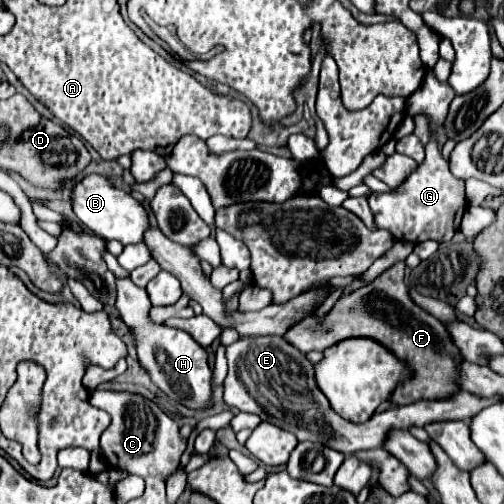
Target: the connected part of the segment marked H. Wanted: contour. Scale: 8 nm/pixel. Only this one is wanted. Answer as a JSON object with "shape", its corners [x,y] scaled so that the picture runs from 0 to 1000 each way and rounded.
{"shape":[[[260,554],[232,558],[232,617],[256,649],[268,685],[276,724],[296,740],[300,756],[343,796],[383,812],[407,815],[423,808],[423,732],[415,724],[415,696],[391,685],[383,669],[359,653],[315,645],[296,637],[296,613],[304,609],[288,573],[272,569]]]}

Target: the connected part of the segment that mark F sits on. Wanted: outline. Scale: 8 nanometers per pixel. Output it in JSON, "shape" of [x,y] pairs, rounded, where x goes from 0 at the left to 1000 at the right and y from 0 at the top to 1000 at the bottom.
{"shape":[[[788,522],[784,530],[756,542],[724,573],[708,573],[704,581],[677,589],[677,597],[669,597],[653,617],[653,629],[645,629],[641,645],[633,645],[625,637],[625,625],[617,625],[581,645],[565,661],[565,673],[593,696],[613,700],[621,692],[653,692],[692,669],[732,669],[764,685],[780,704],[788,704],[788,712],[804,716],[819,736],[819,748],[796,756],[796,764],[788,764],[788,772],[780,776],[776,792],[784,800],[808,804],[812,796],[831,792],[887,792],[895,780],[911,772],[903,764],[903,728],[919,716],[919,708],[915,700],[907,700],[907,688],[899,685],[875,637],[815,597],[800,550],[804,522]]]}

